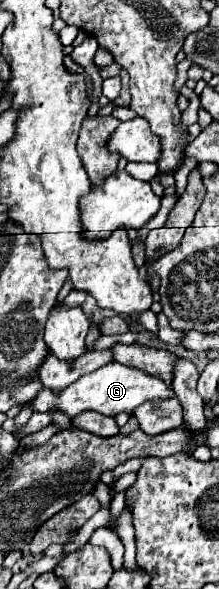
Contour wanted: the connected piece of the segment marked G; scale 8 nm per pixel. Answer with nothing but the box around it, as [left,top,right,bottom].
[30,362,174,418]

